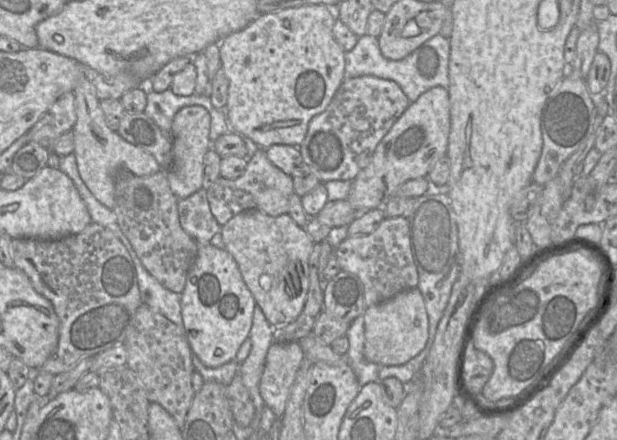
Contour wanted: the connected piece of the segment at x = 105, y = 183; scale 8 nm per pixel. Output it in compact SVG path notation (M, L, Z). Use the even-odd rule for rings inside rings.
M83 78L73 90L75 95L76 123L72 129L74 155L81 179L105 207L114 207L114 183L120 169L126 169L136 176L148 176L160 170L156 159L145 150L127 142L117 132L109 129L97 98L92 81Z

